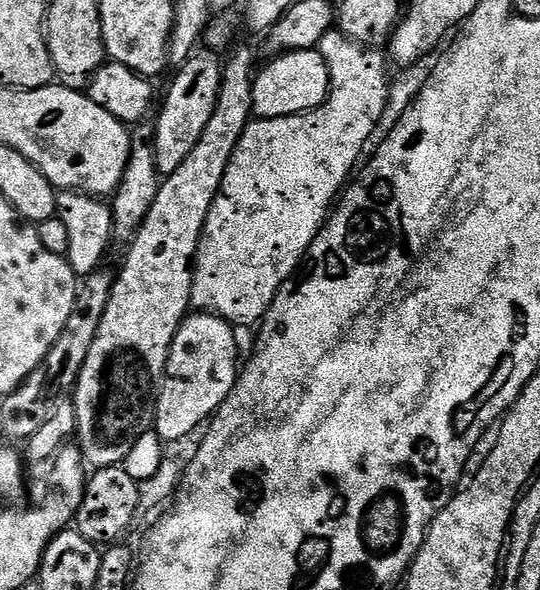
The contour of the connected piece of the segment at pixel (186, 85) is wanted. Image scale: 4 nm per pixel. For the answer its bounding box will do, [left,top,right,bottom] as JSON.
[154,58,224,177]

